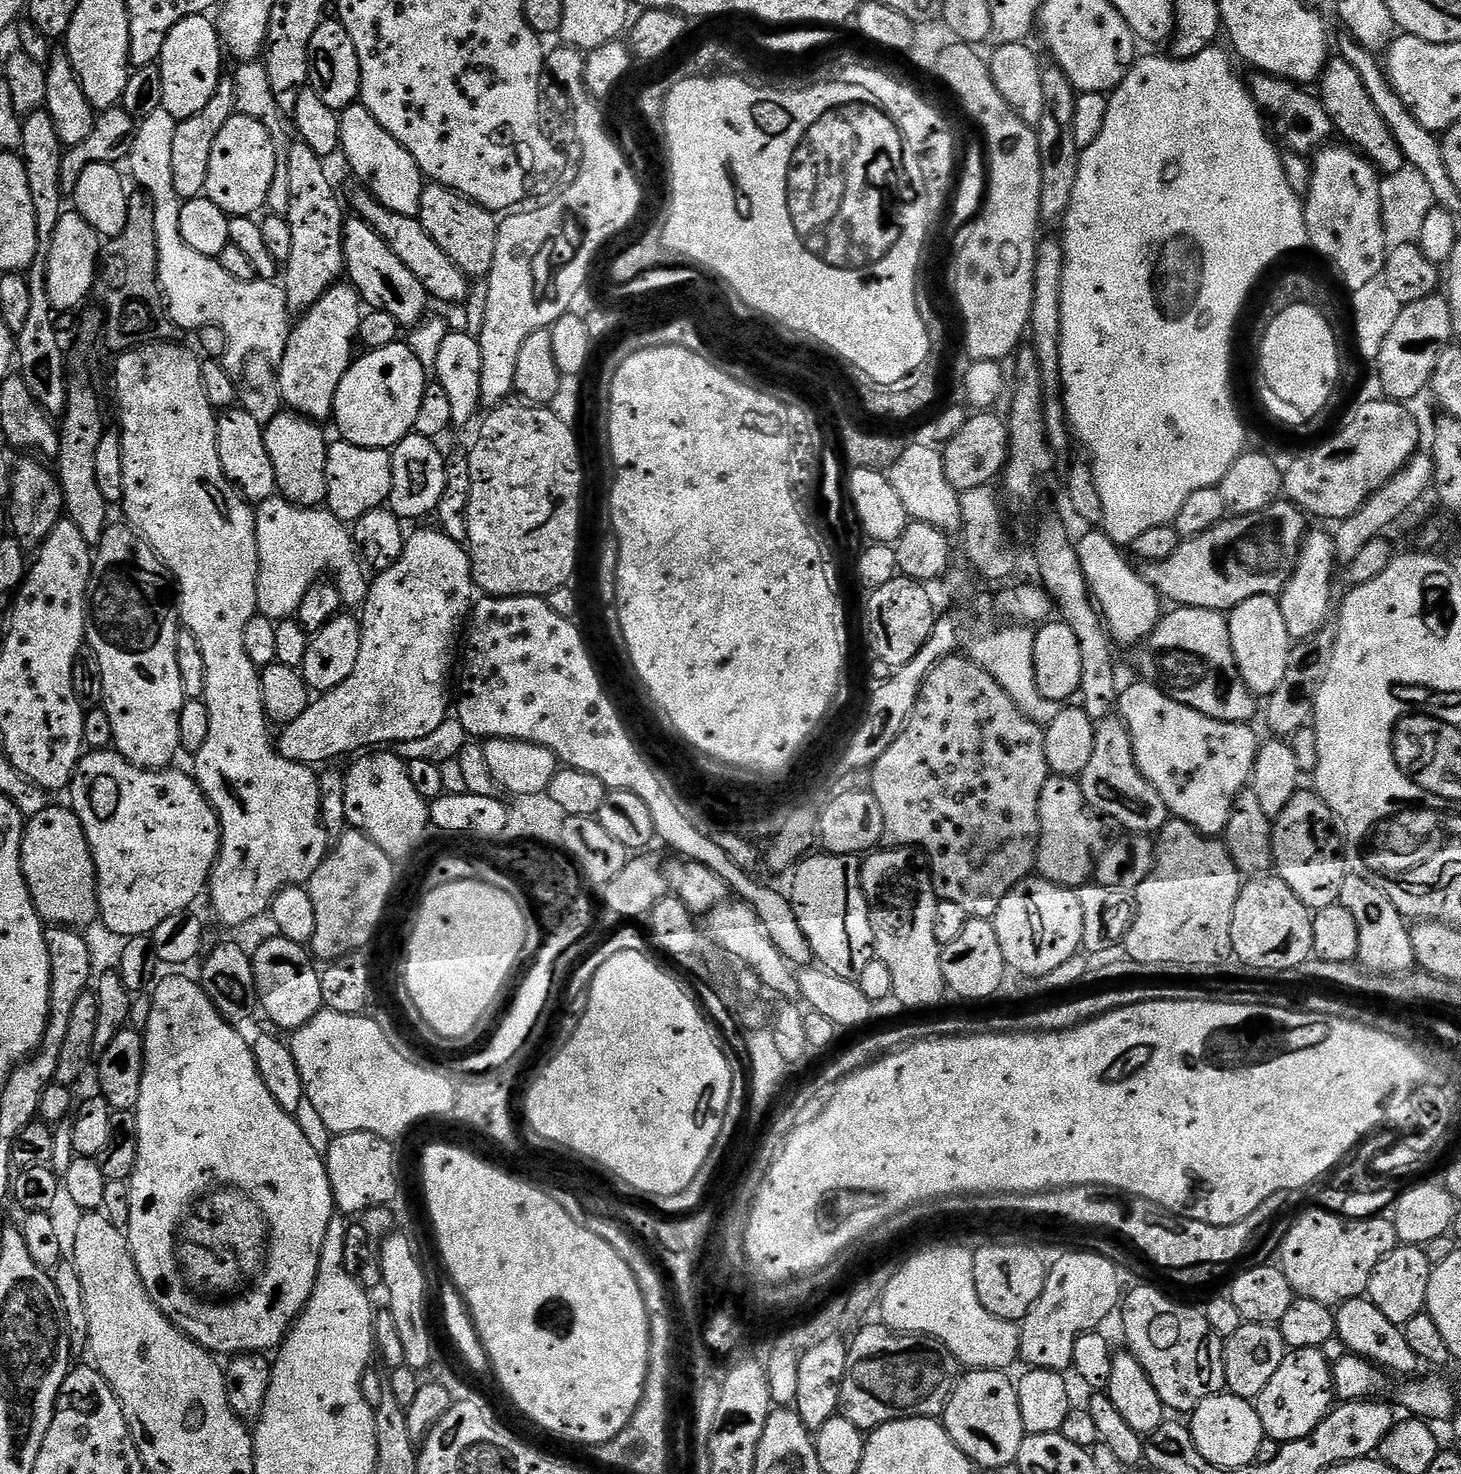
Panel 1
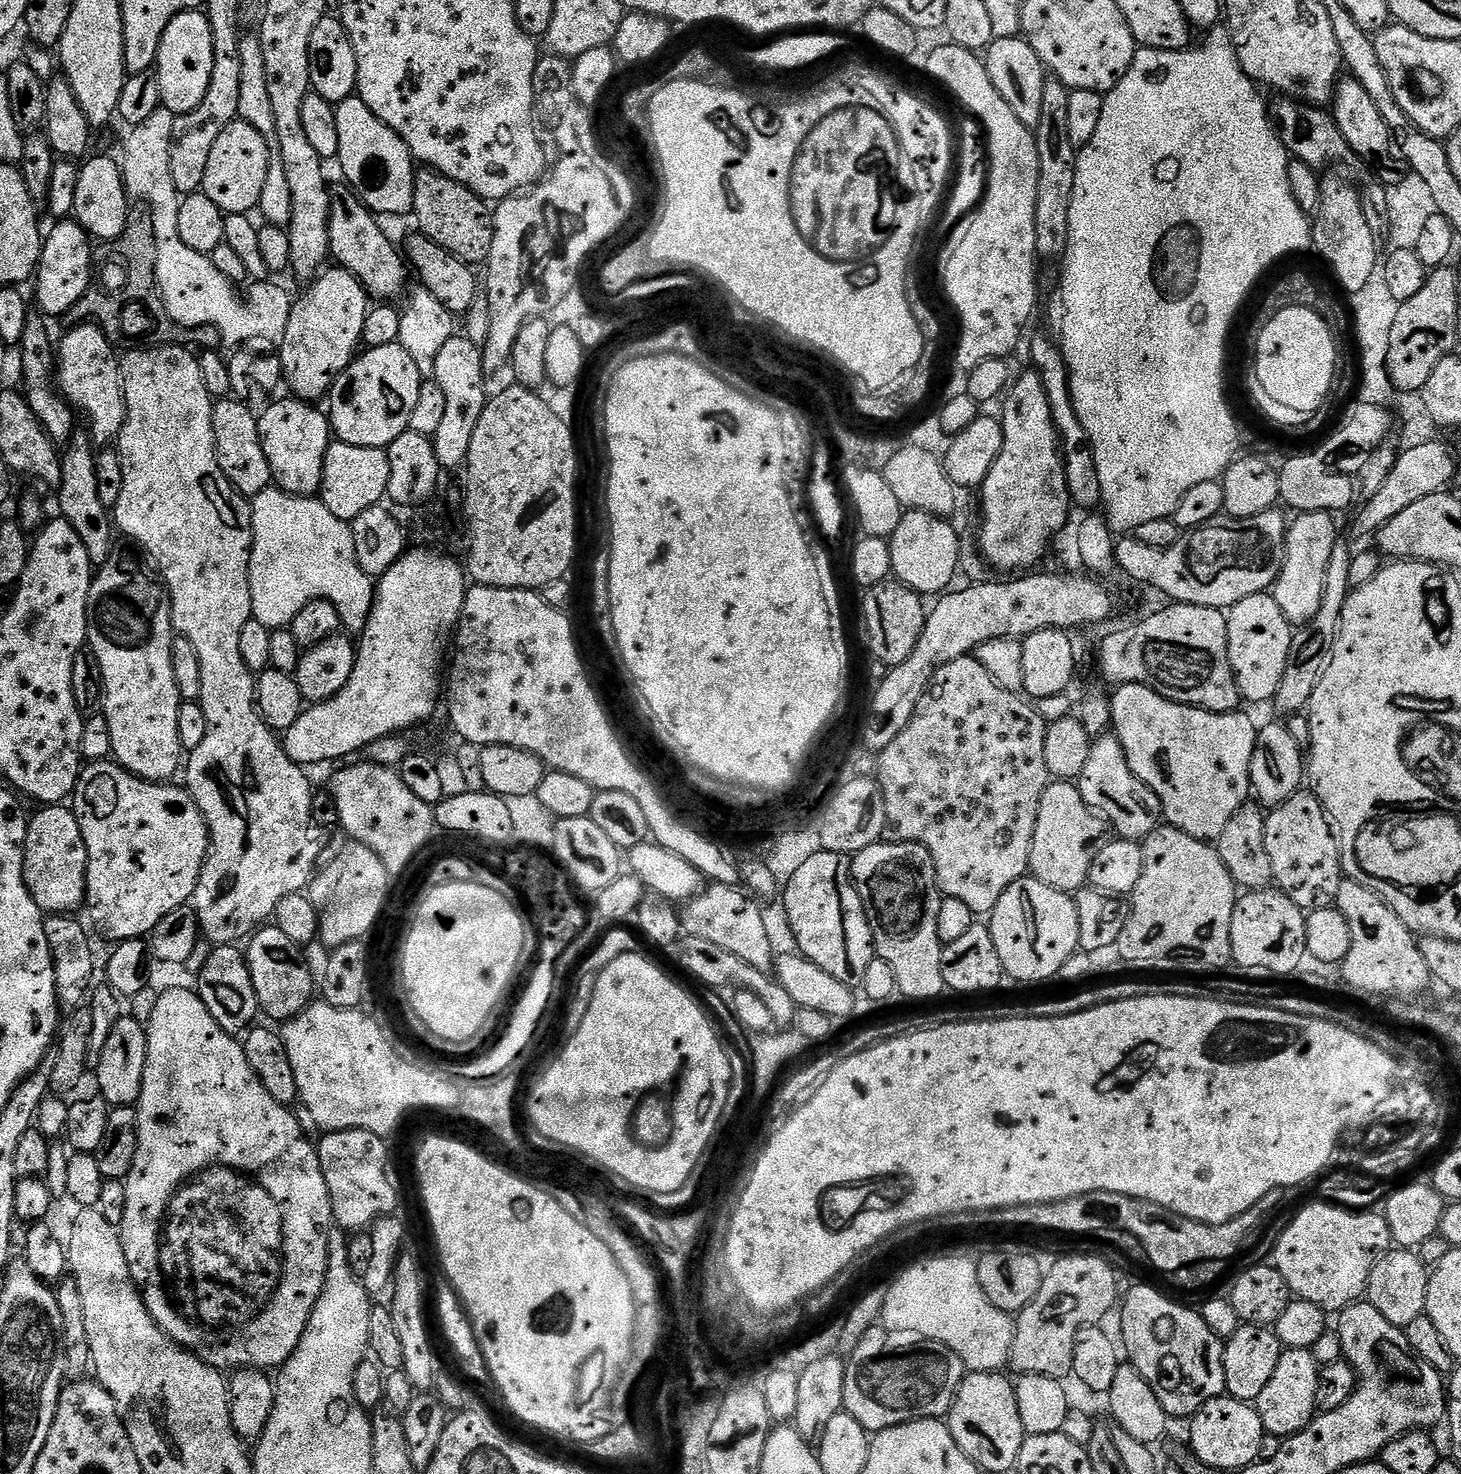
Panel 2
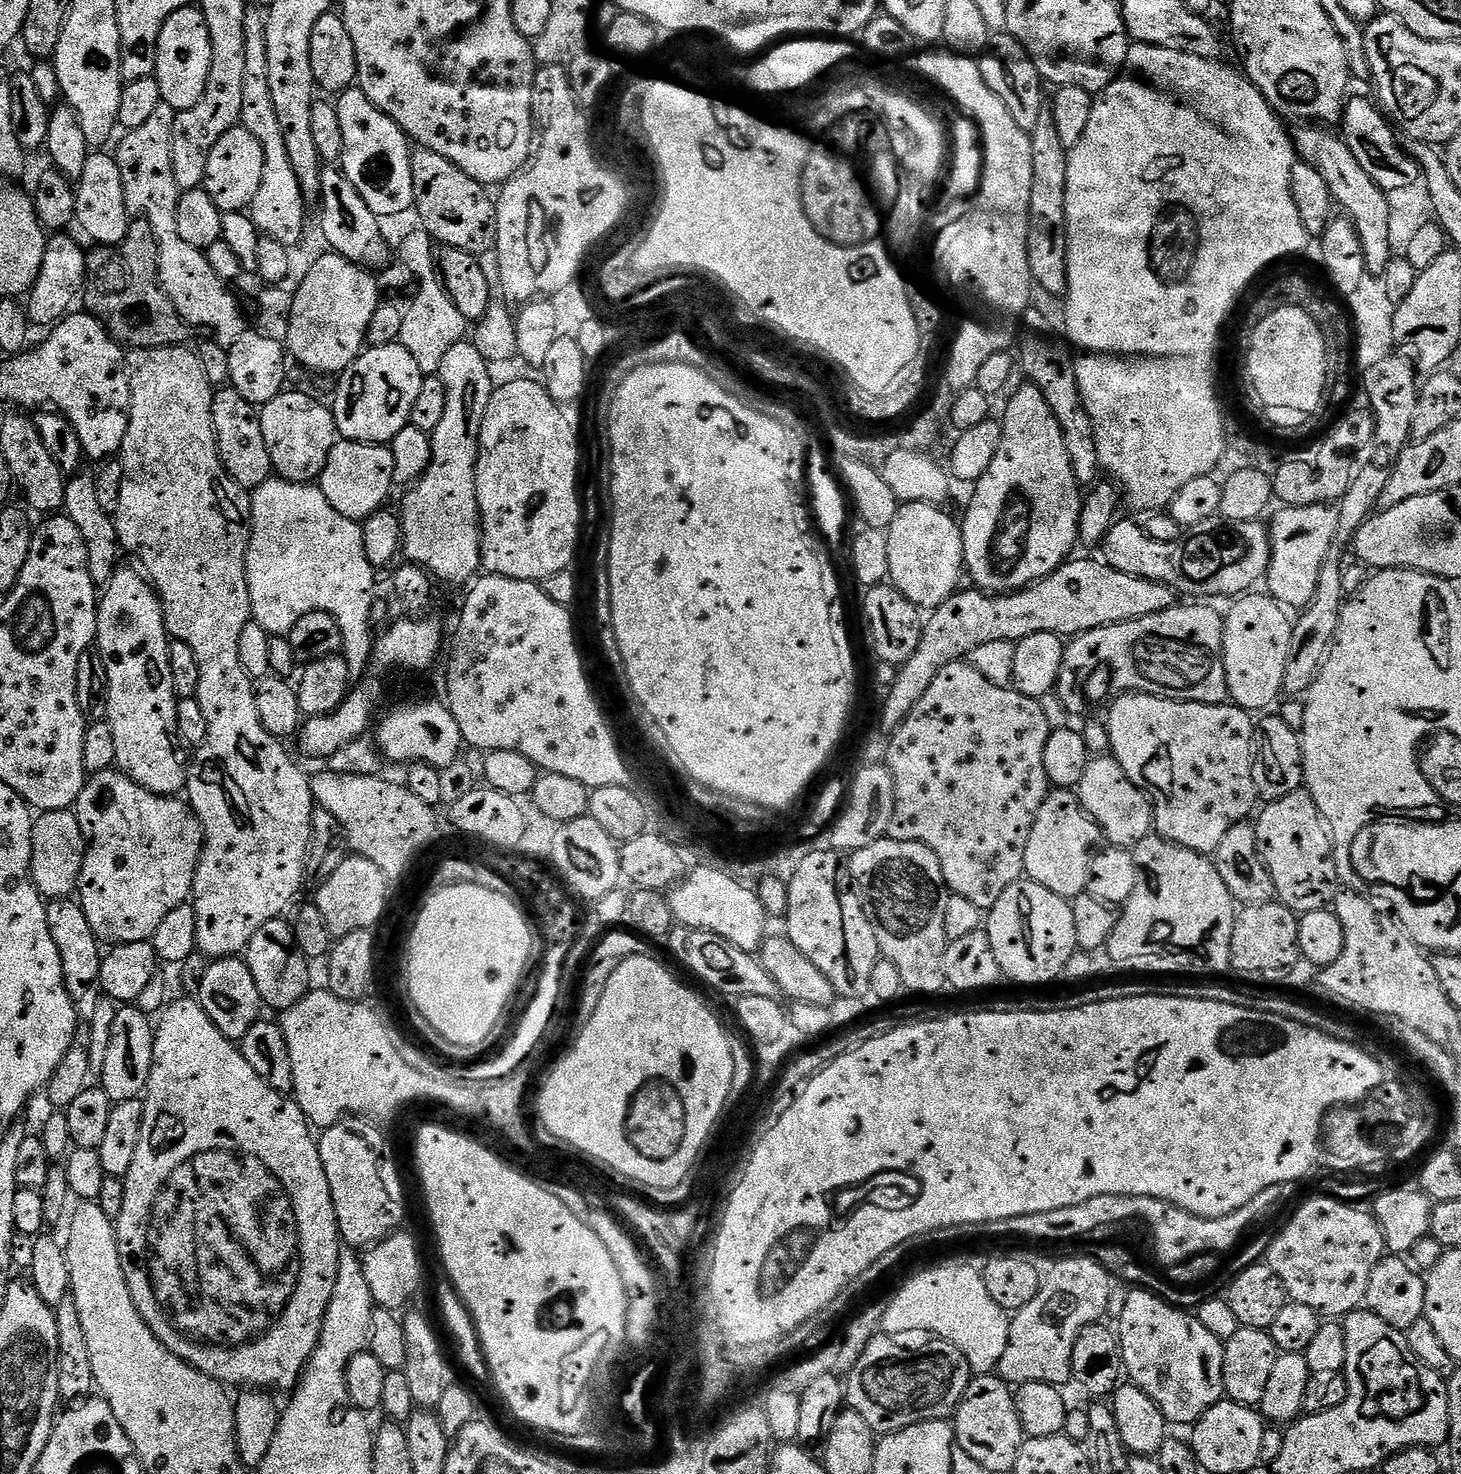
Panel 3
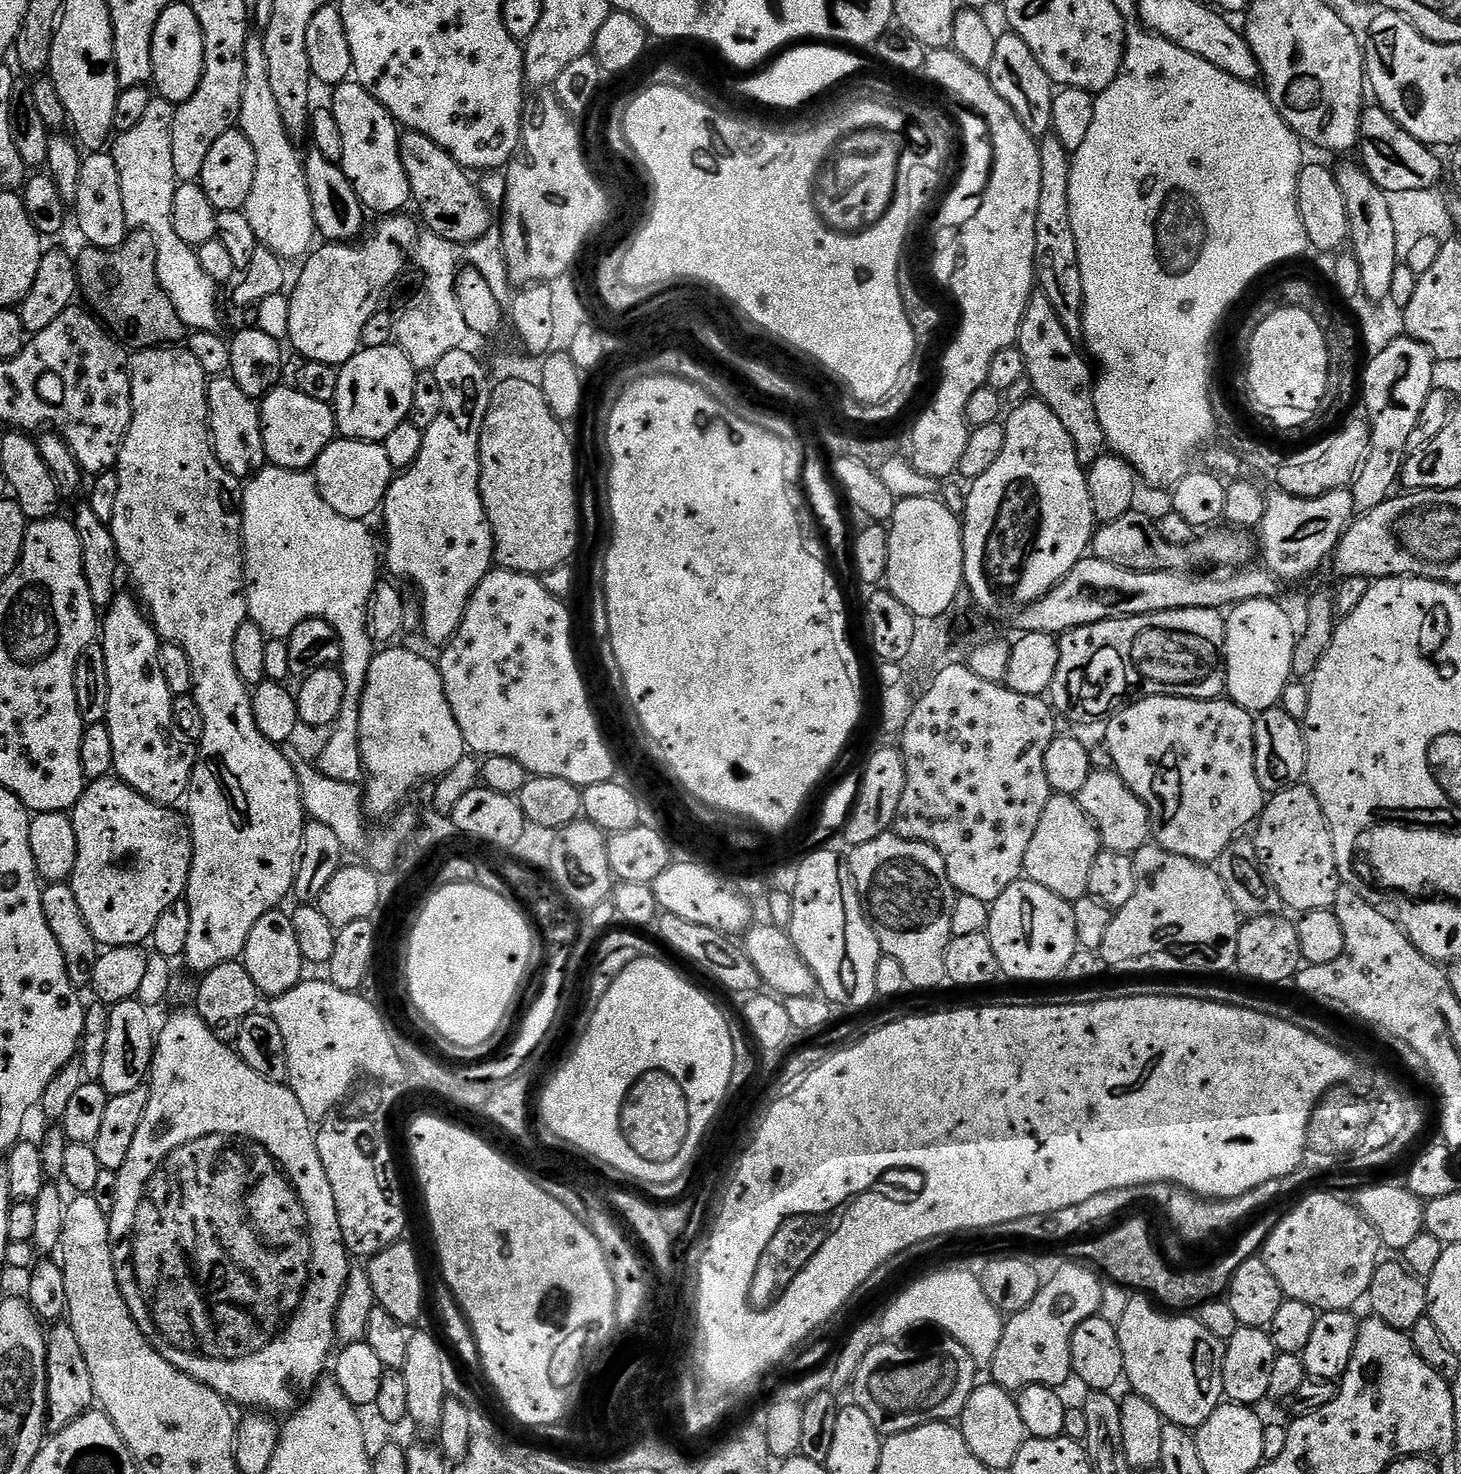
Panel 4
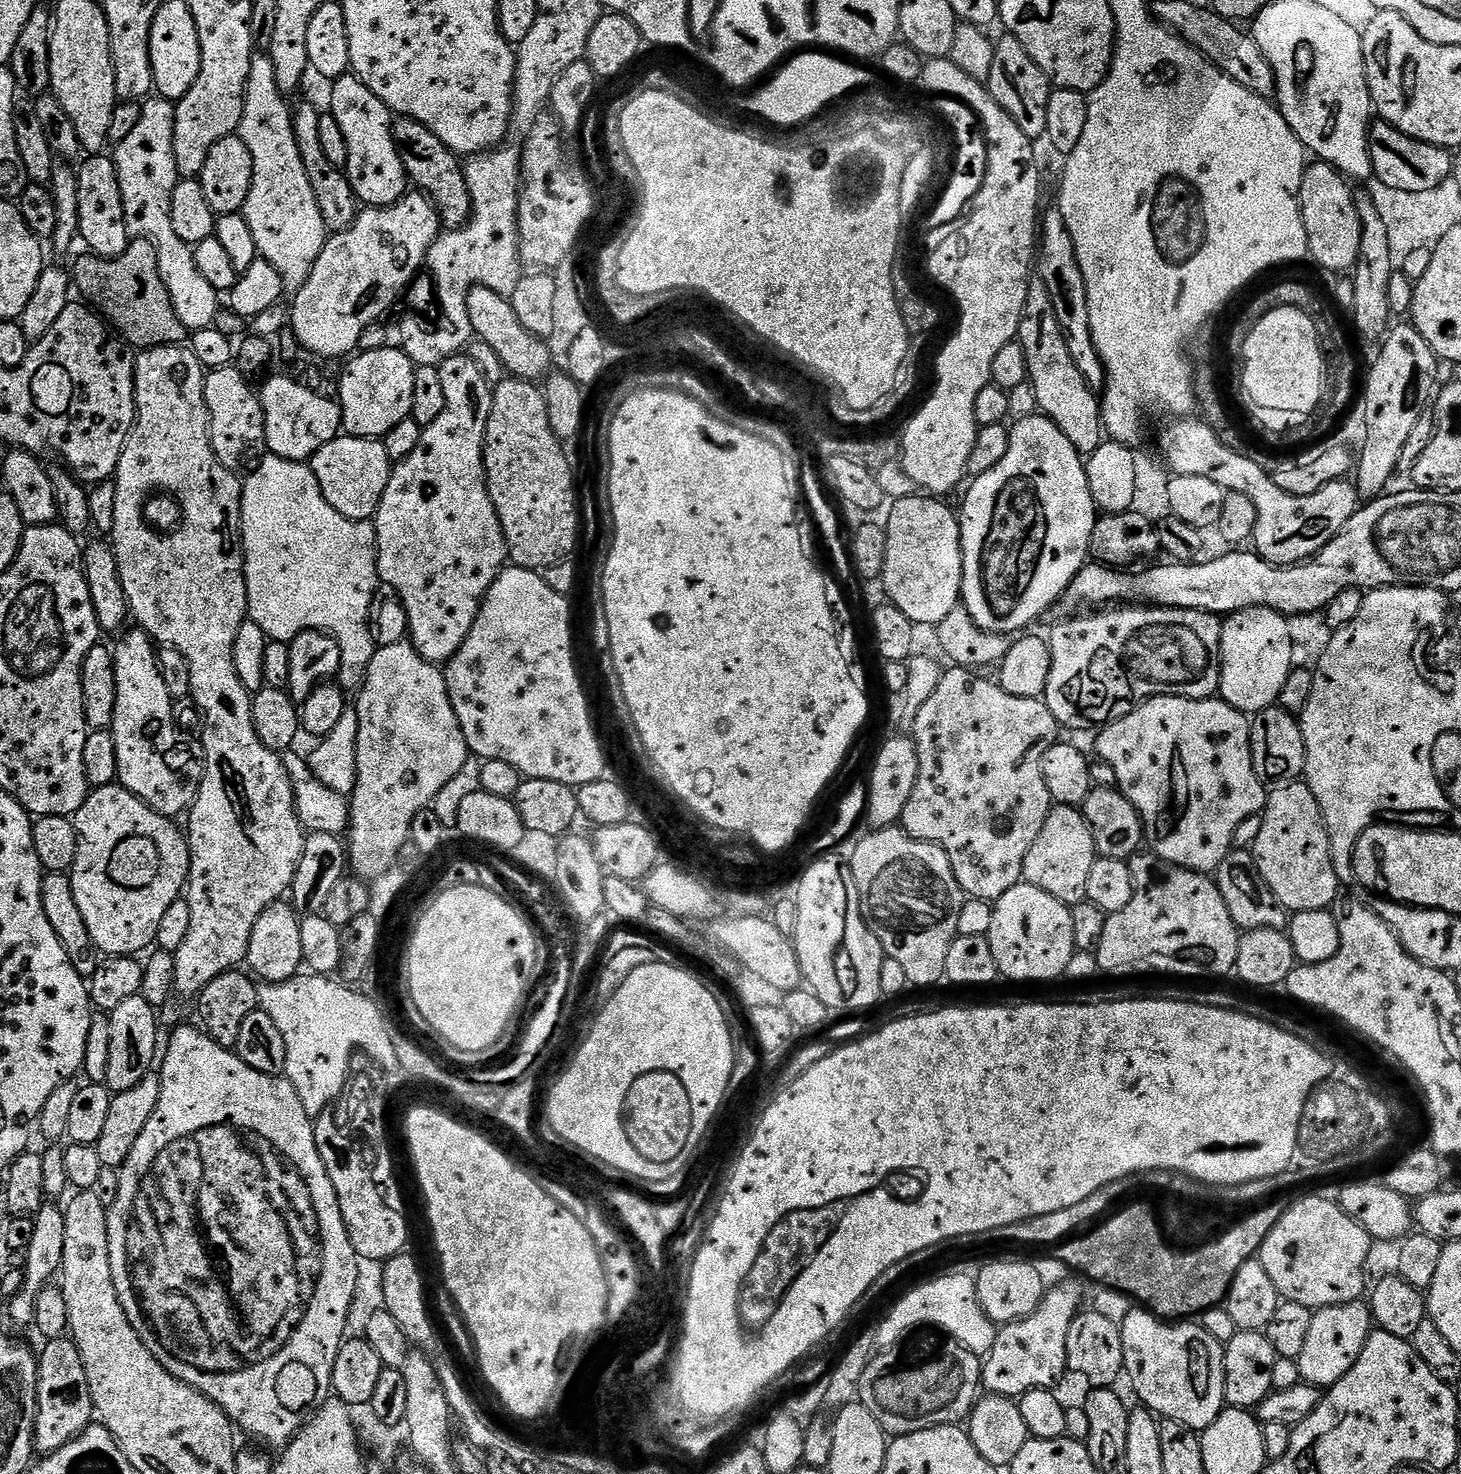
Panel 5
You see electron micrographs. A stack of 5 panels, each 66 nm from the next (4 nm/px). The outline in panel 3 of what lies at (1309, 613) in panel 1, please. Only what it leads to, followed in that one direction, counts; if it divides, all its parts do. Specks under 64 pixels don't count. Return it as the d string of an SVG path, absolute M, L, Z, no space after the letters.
M1332 504L1301 508L1284 506L1279 510L1281 512L1270 520L1272 561L1266 577L1267 591L1281 606L1303 610L1316 597L1318 574L1322 570L1322 562L1326 562L1326 554L1330 554L1330 542L1334 542L1334 534L1338 534L1340 513Z

